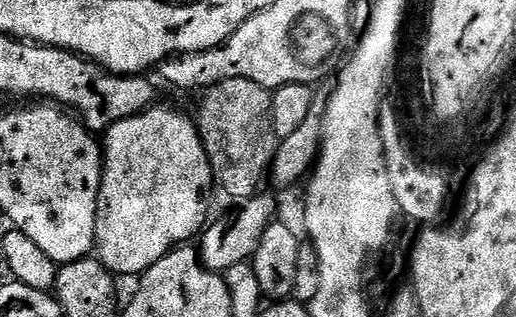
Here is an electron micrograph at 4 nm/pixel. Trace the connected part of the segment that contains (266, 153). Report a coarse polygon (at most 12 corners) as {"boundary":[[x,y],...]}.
{"boundary":[[234,76],[202,93],[213,180],[235,202],[275,159],[272,93]]}

